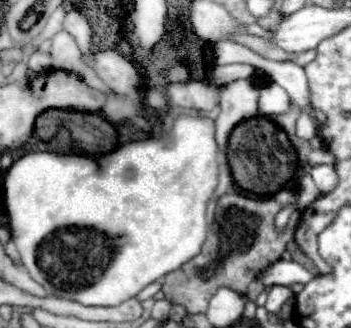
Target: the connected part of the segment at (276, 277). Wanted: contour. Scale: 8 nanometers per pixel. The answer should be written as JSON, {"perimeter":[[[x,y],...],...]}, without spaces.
{"perimeter":[[[279,259],[275,263],[271,263],[263,273],[261,273],[261,281],[265,283],[265,287],[273,287],[273,285],[291,285],[291,283],[309,283],[315,275],[311,271],[307,271],[305,267],[301,267],[295,261],[285,261]]]}

